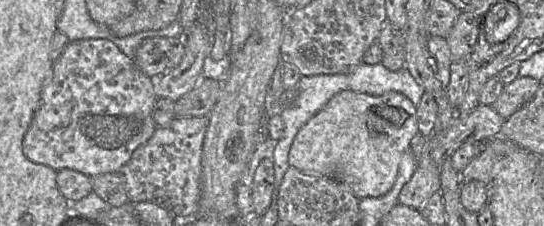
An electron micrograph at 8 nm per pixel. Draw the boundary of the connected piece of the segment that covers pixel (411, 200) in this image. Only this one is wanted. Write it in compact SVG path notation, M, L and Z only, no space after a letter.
M416 167L411 179L402 187L398 203L416 210L422 208L425 202L436 192L440 191L439 167Z

